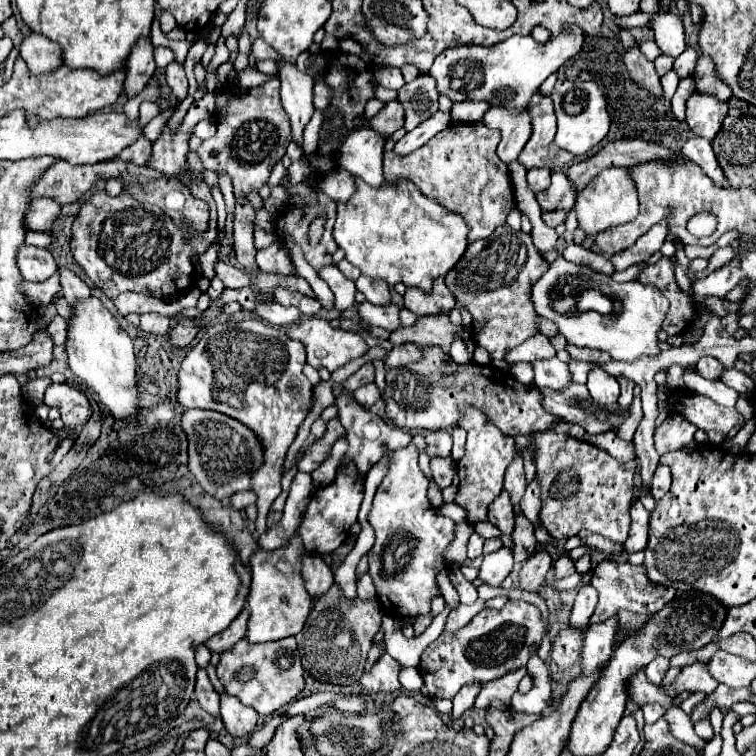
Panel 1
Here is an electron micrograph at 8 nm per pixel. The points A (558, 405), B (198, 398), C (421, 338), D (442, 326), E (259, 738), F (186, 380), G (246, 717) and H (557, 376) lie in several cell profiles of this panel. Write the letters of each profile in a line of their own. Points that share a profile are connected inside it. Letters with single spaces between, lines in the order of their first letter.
A
B F
C D
E
G
H

